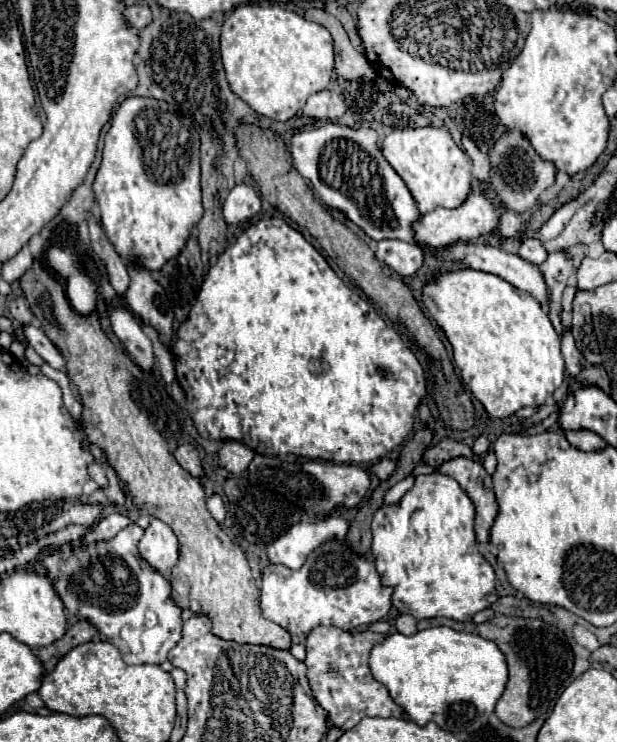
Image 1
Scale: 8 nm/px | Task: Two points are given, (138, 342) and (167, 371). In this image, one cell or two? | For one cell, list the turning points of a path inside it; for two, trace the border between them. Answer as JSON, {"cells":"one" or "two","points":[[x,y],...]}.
{"cells":"two","points":[[143,323],[142,329],[145,331],[145,334],[151,339],[152,342],[154,359],[156,359],[155,366]]}

